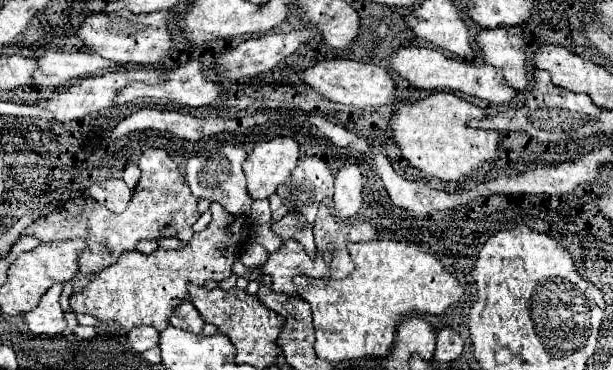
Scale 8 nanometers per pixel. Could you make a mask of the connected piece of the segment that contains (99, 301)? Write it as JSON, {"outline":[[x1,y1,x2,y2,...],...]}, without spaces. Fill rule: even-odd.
{"outline":[[218,202,210,204,210,212,212,222,208,228,196,232,192,240,178,250,158,248,152,254,124,252,116,264,98,272,80,294,70,296,70,308,78,314,92,314,104,322,118,322,126,332,136,326,152,326,158,332,164,330,174,308,186,300,188,278,204,278,204,282,224,280,232,274,234,260,240,256,246,218,228,214]]}

